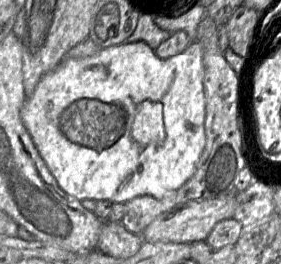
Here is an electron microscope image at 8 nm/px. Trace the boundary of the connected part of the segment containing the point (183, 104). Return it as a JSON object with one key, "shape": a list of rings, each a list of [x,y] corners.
{"shape":[[[126,41],[120,45],[102,48],[95,56],[78,59],[64,58],[54,70],[46,73],[40,79],[32,96],[25,99],[21,108],[21,120],[57,184],[67,194],[80,201],[95,199],[108,200],[112,203],[126,203],[143,195],[163,199],[167,195],[175,193],[194,175],[205,148],[206,104],[203,81],[203,47],[198,41],[192,41],[182,53],[167,59],[159,58],[155,50],[143,41]]]}

